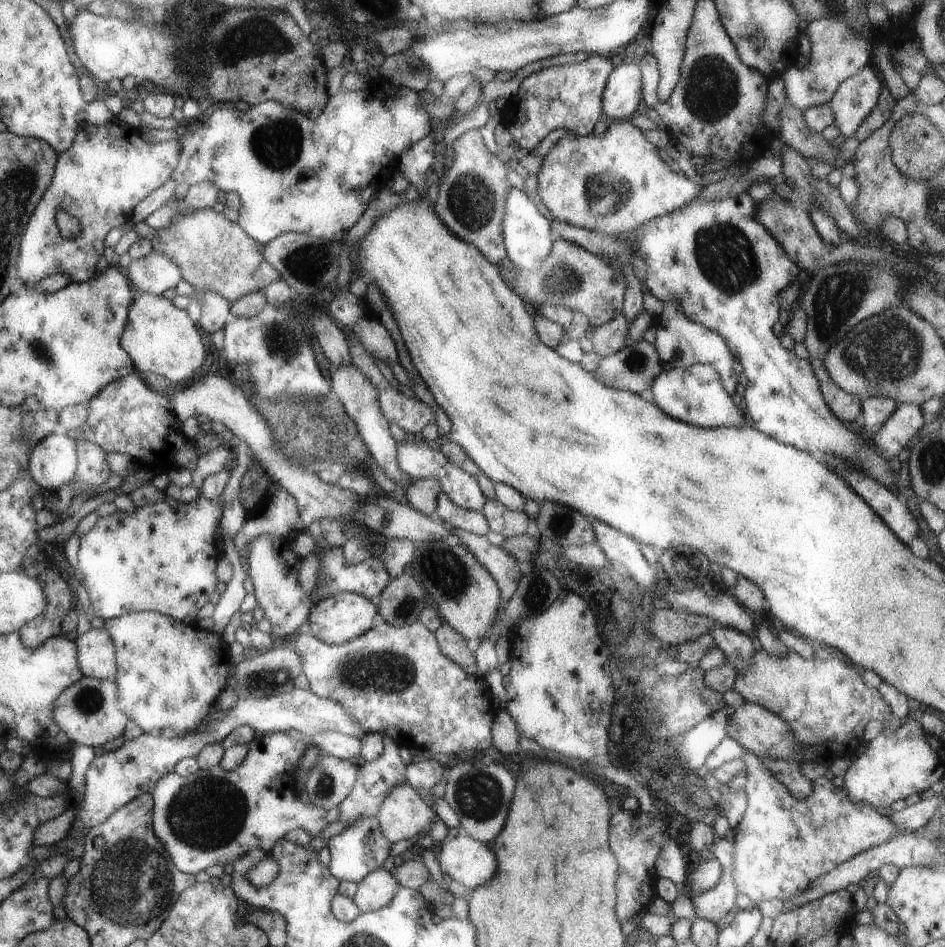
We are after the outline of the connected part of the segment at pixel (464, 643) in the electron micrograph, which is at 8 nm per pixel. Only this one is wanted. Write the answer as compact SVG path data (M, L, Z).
M442 622L433 632L440 653L460 666L467 674L475 675L474 650L477 641L464 640L447 623Z

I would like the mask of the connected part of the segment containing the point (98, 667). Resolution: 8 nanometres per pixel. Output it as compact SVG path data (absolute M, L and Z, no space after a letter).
M94 623L74 640L76 661L83 677L113 681L117 670L115 649L107 631Z

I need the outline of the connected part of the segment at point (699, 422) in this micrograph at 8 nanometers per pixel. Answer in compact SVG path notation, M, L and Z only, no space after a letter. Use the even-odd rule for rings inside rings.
M696 364L684 369L662 370L652 380L645 398L653 400L653 404L667 416L699 428L714 429L745 423L742 408L737 409L733 405L717 371L709 365Z

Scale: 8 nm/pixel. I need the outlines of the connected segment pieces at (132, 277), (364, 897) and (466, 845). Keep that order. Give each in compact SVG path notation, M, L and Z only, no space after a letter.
M150 252L143 257L131 259L124 271L131 286L139 293L161 295L181 280L178 266L161 253Z
M386 865L371 871L356 883L355 892L350 899L360 913L367 913L385 906L393 898L398 886Z
M458 834L441 844L437 862L441 872L467 890L489 880L495 874L495 858L487 844Z

